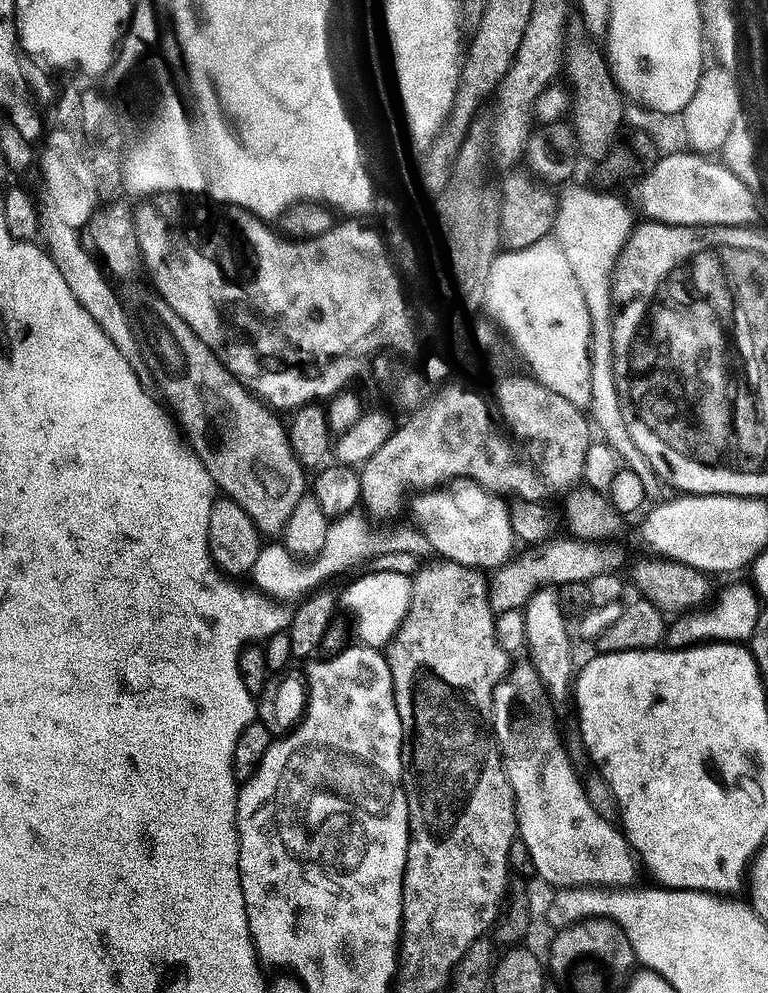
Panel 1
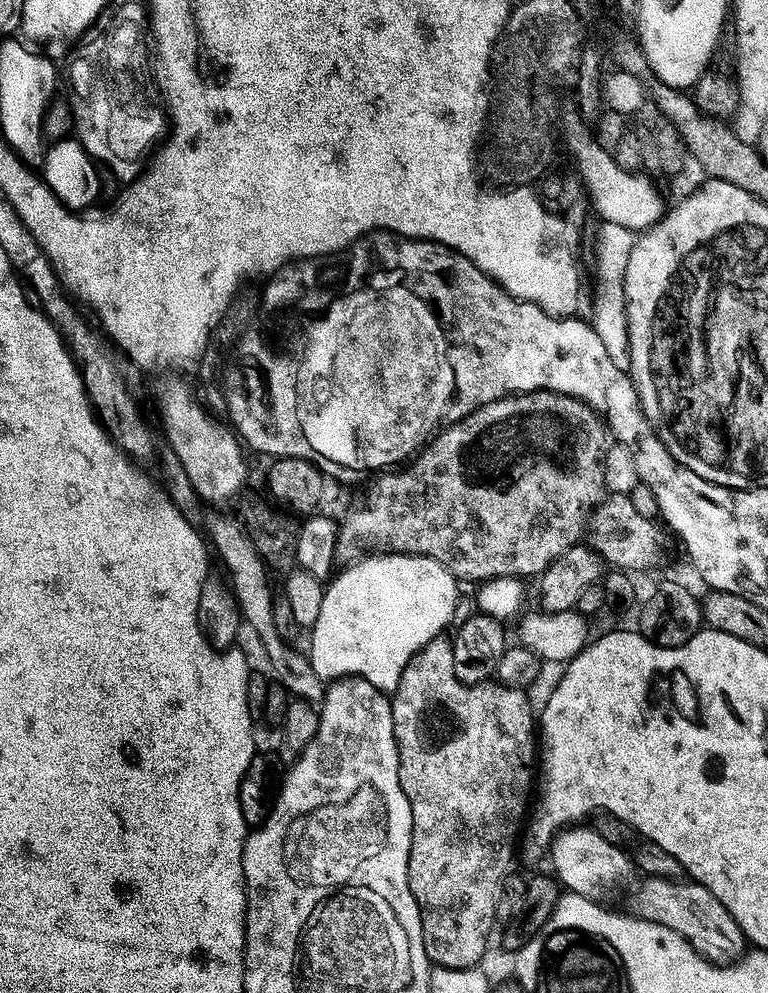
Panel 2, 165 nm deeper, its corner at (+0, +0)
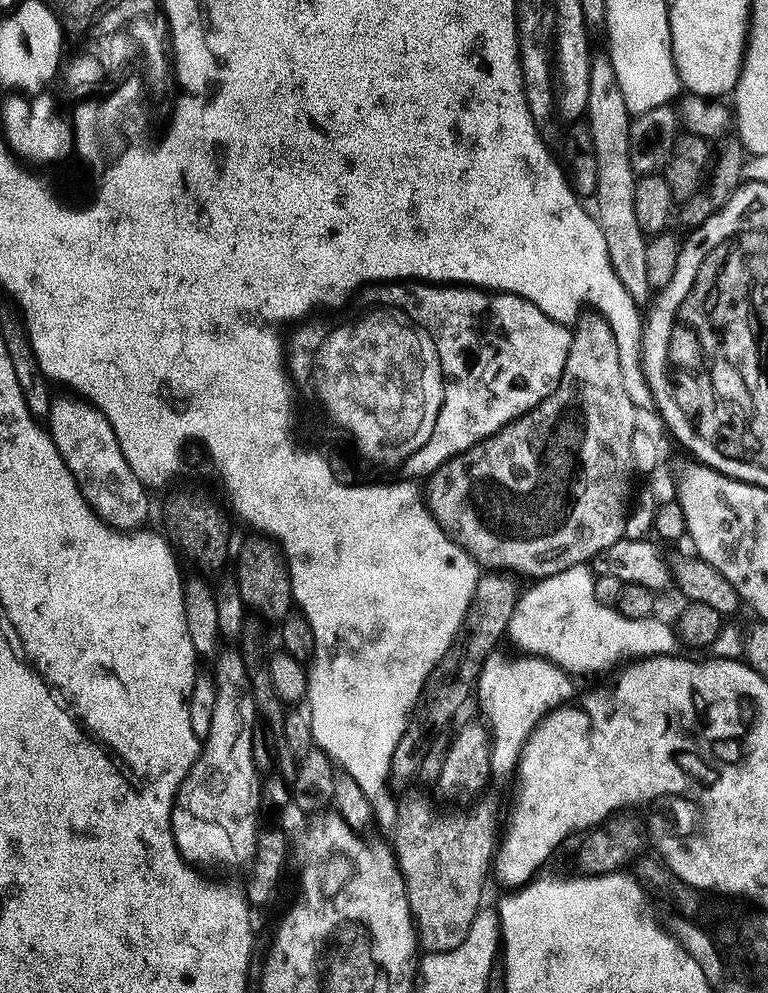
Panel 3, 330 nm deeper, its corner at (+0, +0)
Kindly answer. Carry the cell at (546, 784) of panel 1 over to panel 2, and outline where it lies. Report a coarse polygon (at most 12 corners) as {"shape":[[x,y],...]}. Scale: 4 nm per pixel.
{"shape":[[648,878],[633,917],[668,927],[706,960],[749,947],[730,910],[695,882]]}

